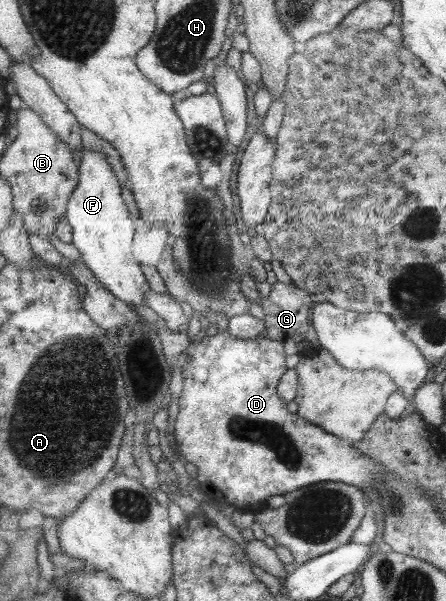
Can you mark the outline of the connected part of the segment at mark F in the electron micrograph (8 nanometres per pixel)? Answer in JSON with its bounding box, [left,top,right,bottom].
[65,150,145,309]

